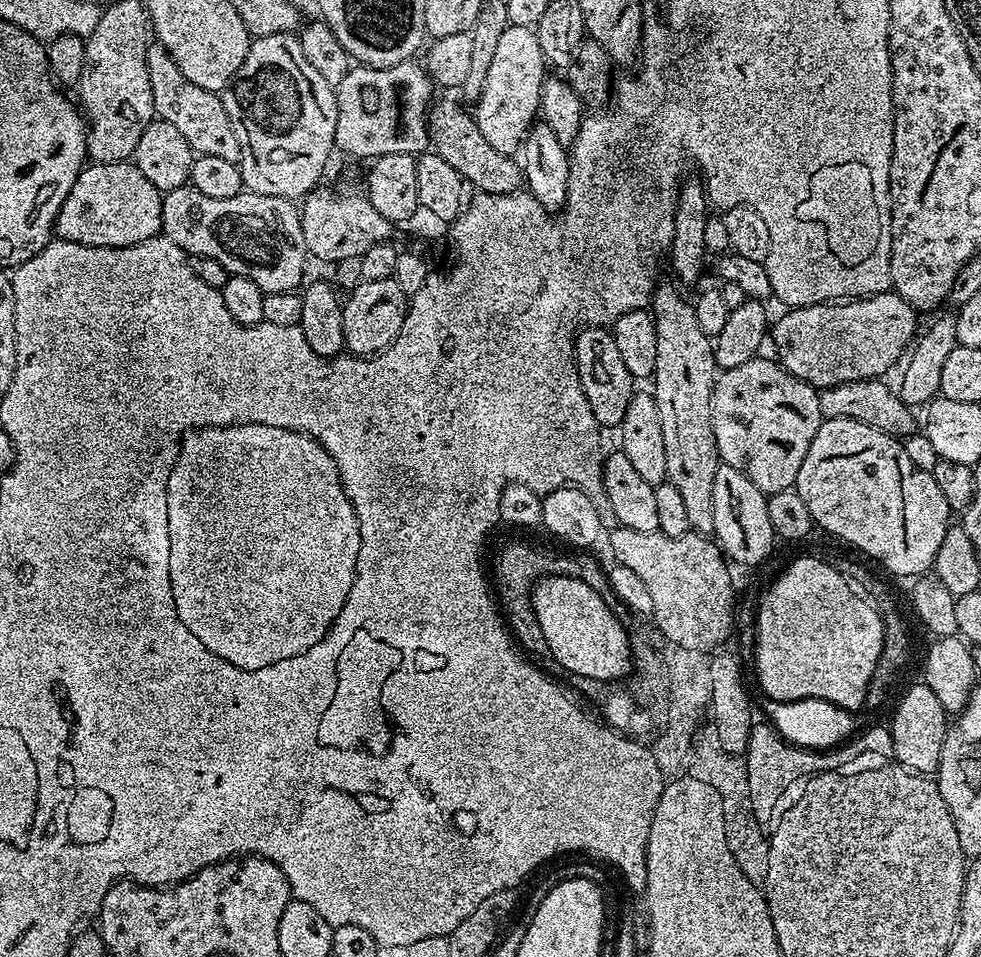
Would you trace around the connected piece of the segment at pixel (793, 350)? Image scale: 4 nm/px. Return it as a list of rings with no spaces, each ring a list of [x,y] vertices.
[[[895,290],[847,302],[793,308],[783,314],[770,328],[771,343],[776,343],[775,355],[787,372],[817,390],[855,380],[887,377],[900,355],[909,351],[908,336],[915,337],[918,332],[915,322],[908,320],[908,304]]]

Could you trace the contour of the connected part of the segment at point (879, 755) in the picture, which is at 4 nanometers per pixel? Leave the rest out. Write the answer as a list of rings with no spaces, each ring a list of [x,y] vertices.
[[[753,723],[746,753],[750,806],[754,810],[754,818],[762,826],[771,825],[777,819],[781,810],[791,808],[792,801],[801,791],[802,785],[818,773],[839,772],[855,765],[852,764],[855,760],[858,762],[857,765],[868,766],[873,762],[894,757],[894,738],[892,737],[891,727],[888,726],[868,729],[865,727],[863,731],[852,736],[851,739],[847,739],[839,747],[821,750],[818,748],[803,748],[801,745],[792,744],[771,723],[763,723]]]

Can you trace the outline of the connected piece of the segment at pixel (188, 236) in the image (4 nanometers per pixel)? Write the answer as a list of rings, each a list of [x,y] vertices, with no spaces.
[[[191,183],[163,193],[163,197],[163,235],[168,236],[170,242],[174,242],[183,252],[187,252],[189,257],[214,258],[214,262],[226,266],[229,274],[250,278],[250,282],[257,284],[265,294],[296,292],[305,283],[304,267],[310,261],[310,253],[302,234],[300,208],[293,201],[247,190],[234,198],[209,198],[207,194],[202,194],[202,190],[192,187]]]

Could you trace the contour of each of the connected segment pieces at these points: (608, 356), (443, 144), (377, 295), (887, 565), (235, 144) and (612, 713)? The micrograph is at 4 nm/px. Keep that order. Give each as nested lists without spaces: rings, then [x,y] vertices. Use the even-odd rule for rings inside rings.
[[[584,326],[576,333],[576,369],[578,382],[582,382],[582,394],[586,394],[586,402],[590,402],[590,410],[594,410],[594,418],[601,429],[619,429],[626,418],[626,408],[637,391],[637,381],[633,380],[630,370],[626,370],[615,344],[611,331],[604,326]]]
[[[437,99],[428,109],[428,142],[433,153],[440,155],[454,166],[464,182],[473,184],[473,189],[490,194],[506,194],[521,191],[524,184],[524,169],[519,163],[512,161],[507,152],[494,150],[482,130],[478,130],[475,115],[463,108],[459,99]]]
[[[378,278],[378,282],[360,280],[357,288],[343,301],[342,334],[344,347],[354,356],[377,356],[392,345],[406,322],[410,298],[392,278]]]
[[[834,418],[821,423],[818,434],[814,434],[814,442],[810,442],[810,450],[806,450],[806,458],[802,458],[802,470],[798,470],[794,491],[800,495],[802,502],[806,502],[806,507],[810,509],[812,515],[813,525],[817,529],[825,528],[830,535],[853,544],[858,551],[865,552],[870,559],[877,560],[886,571],[893,572],[896,576],[919,578],[925,575],[935,565],[938,546],[942,546],[942,538],[946,538],[946,530],[950,527],[948,520],[950,509],[946,498],[942,498],[942,490],[938,490],[938,482],[934,482],[932,473],[925,472],[924,469],[914,466],[914,462],[910,462],[903,443],[897,437],[886,434],[882,430],[874,430],[874,426],[866,426],[850,418]]]
[[[153,43],[151,47],[154,54],[146,54],[146,70],[150,73],[150,90],[154,94],[156,116],[178,129],[182,138],[190,142],[193,153],[201,156],[214,154],[214,158],[239,164],[242,149],[238,134],[234,134],[230,114],[226,114],[223,99],[217,93],[202,90],[202,86],[194,86],[194,82],[190,82],[190,78],[182,74],[178,62],[170,58],[170,54],[160,43]]]
[[[633,616],[626,626],[628,640],[631,642],[633,671],[641,678],[631,677],[627,682],[617,685],[604,702],[603,721],[613,731],[626,735],[638,743],[650,746],[668,728],[672,710],[670,691],[670,670],[668,666],[667,640],[656,623],[649,616]],[[662,649],[664,649],[662,651]],[[629,683],[629,684],[628,684]]]

